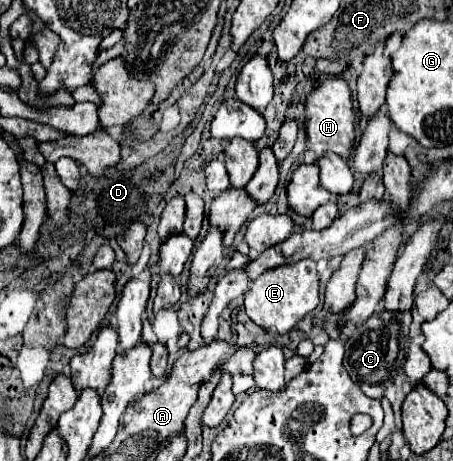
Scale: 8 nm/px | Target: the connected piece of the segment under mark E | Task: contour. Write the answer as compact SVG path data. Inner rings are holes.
M302 259L294 265L282 265L276 269L270 269L266 273L262 273L256 281L252 281L250 291L246 293L246 301L244 301L244 309L248 313L248 317L268 329L274 327L280 335L288 333L304 315L308 315L310 311L316 309L318 305L318 271L316 271L316 261L312 259Z

